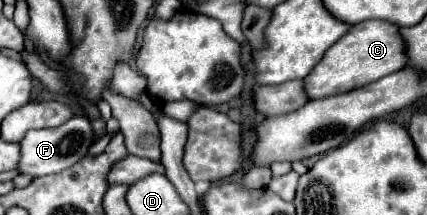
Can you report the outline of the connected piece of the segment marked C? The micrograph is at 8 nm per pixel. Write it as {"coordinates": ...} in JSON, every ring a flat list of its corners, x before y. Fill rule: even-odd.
{"coordinates":[[365,20,357,26,351,26,321,58,321,62,305,76,305,94,307,98,325,98,333,94,343,94,353,88,371,84,383,76,389,76,405,66,405,46,397,32,399,28,383,20]]}

